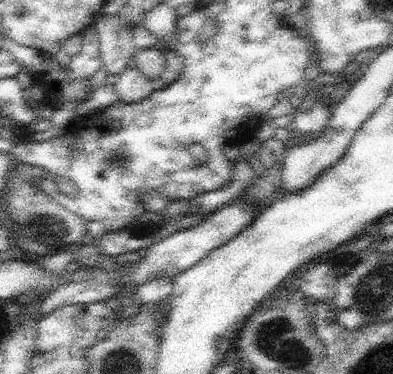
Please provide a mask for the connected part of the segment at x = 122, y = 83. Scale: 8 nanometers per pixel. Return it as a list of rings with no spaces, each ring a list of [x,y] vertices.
[[[132,64],[111,81],[119,94],[119,100],[126,104],[138,103],[155,91],[152,86],[153,80]]]

